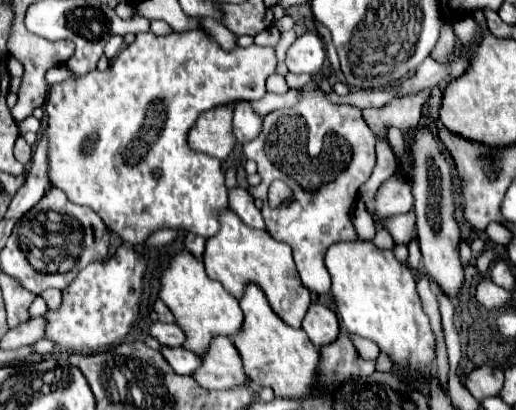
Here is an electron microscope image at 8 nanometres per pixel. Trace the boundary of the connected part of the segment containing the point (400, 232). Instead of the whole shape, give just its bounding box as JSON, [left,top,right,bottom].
[384,213,416,243]

